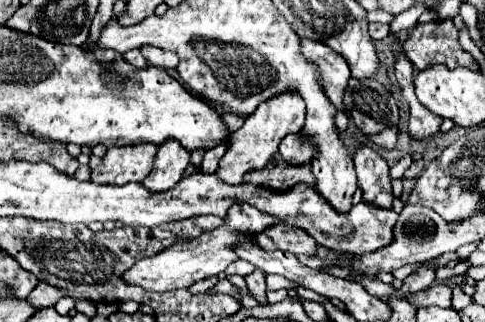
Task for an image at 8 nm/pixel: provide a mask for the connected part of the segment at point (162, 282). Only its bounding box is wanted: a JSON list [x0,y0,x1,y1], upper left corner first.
[123,203,279,291]

